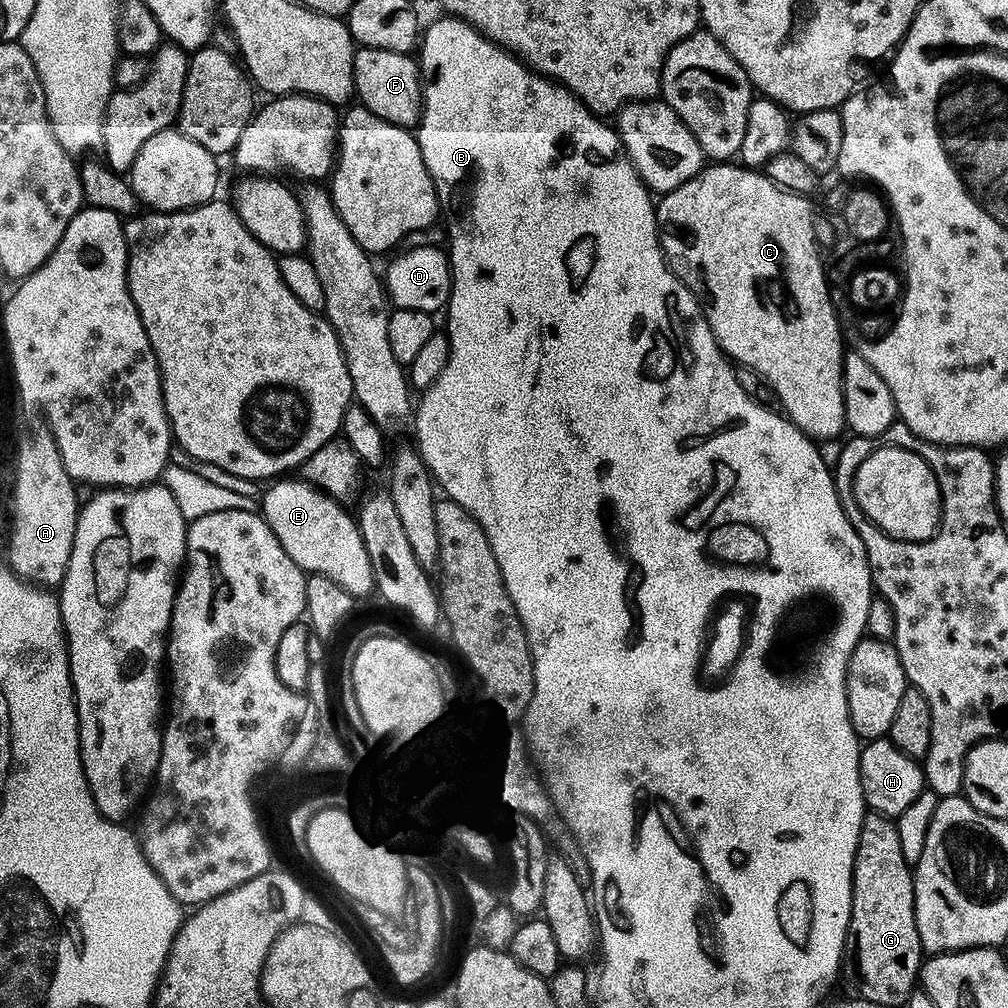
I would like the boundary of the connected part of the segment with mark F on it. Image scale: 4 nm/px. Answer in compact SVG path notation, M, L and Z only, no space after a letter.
M357 47L354 82L354 92L358 100L360 96L359 103L378 118L397 124L399 128L411 129L419 125L424 107L424 89L417 61L411 55L381 48Z

